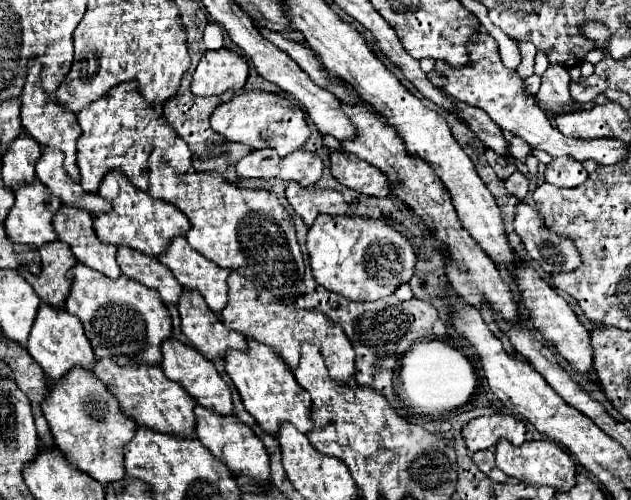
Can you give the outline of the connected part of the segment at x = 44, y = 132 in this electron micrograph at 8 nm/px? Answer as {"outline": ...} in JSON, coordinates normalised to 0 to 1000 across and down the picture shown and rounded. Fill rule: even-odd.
{"outline":[[[49,124],[43,156],[40,156],[40,176],[33,188],[33,248],[40,268],[46,268],[52,280],[59,280],[59,288],[65,288],[65,296],[90,296],[103,308],[103,340],[106,348],[116,356],[116,364],[125,364],[125,336],[122,336],[122,276],[128,272],[128,256],[122,248],[122,236],[116,228],[109,228],[106,220],[100,220],[97,212],[90,212],[90,204],[68,188],[68,176],[62,172],[62,144],[65,132],[62,124]]]}

